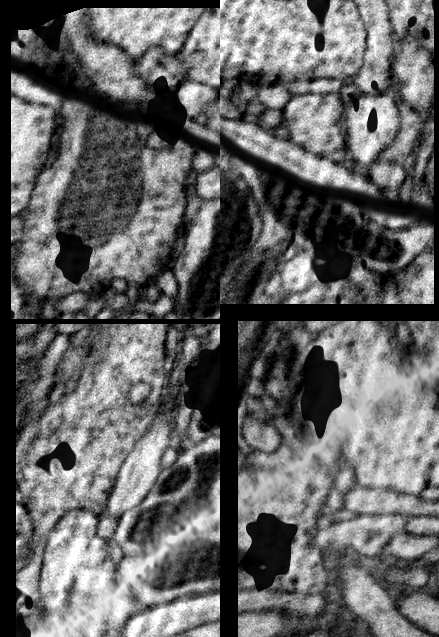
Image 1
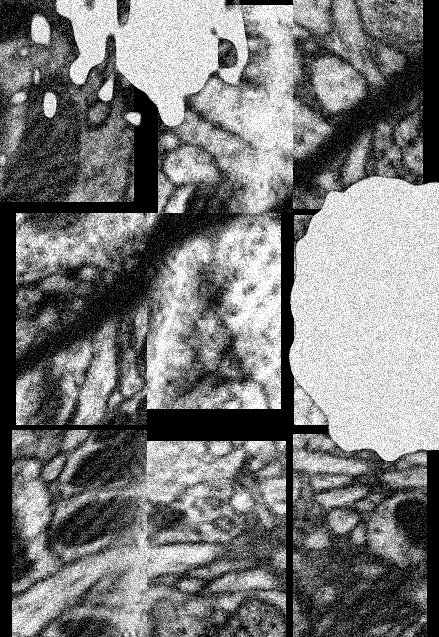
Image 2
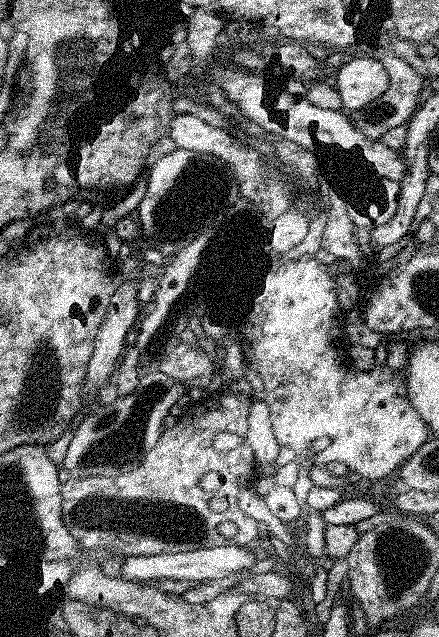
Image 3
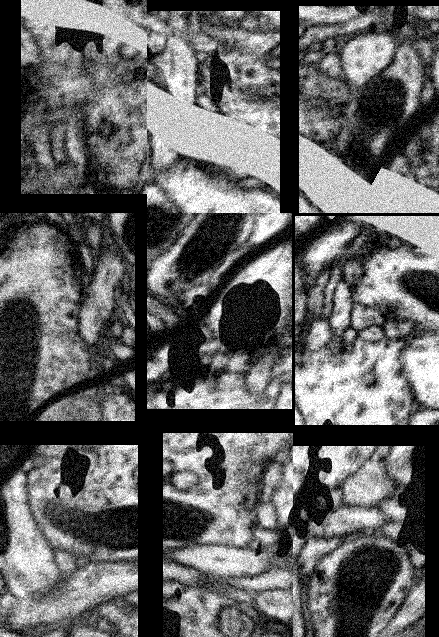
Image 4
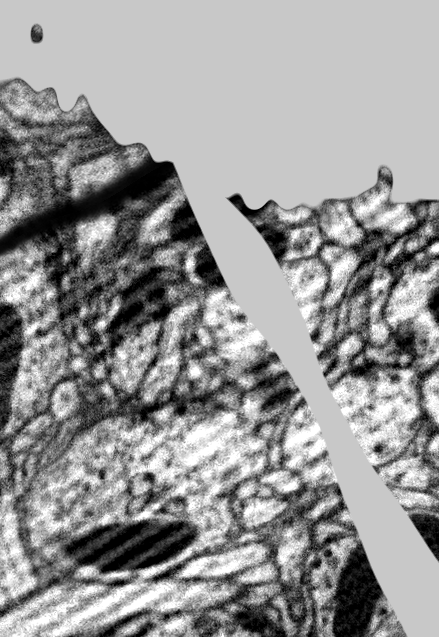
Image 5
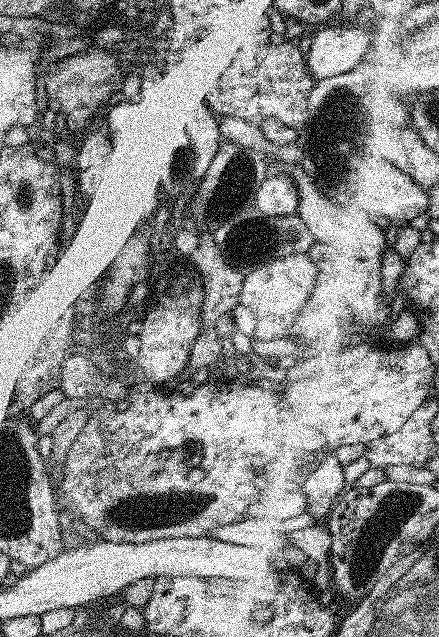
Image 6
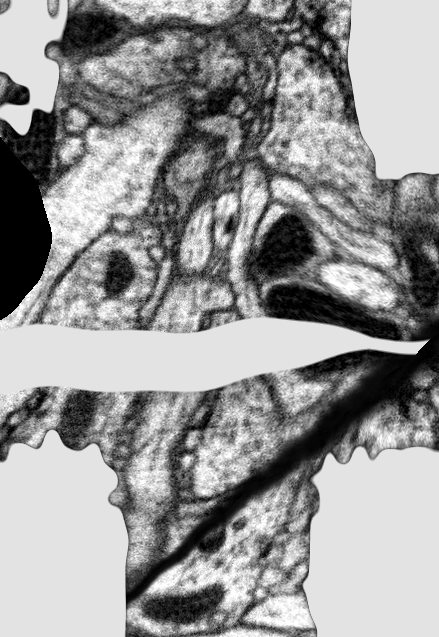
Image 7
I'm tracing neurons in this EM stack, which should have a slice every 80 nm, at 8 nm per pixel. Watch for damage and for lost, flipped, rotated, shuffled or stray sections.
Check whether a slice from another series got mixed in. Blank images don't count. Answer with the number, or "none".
none

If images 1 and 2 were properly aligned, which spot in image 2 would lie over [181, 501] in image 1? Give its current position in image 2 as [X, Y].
[122, 445]

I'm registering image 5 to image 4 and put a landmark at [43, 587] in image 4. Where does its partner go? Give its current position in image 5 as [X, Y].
[29, 604]

